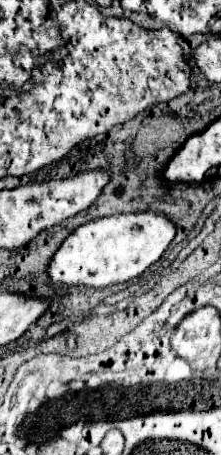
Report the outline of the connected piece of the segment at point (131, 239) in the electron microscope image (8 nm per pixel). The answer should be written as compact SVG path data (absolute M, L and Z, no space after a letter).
M122 213L86 223L68 235L66 243L54 253L46 275L52 283L78 285L88 289L102 289L110 285L122 285L140 277L152 263L156 263L170 241L176 235L176 227L156 213Z

